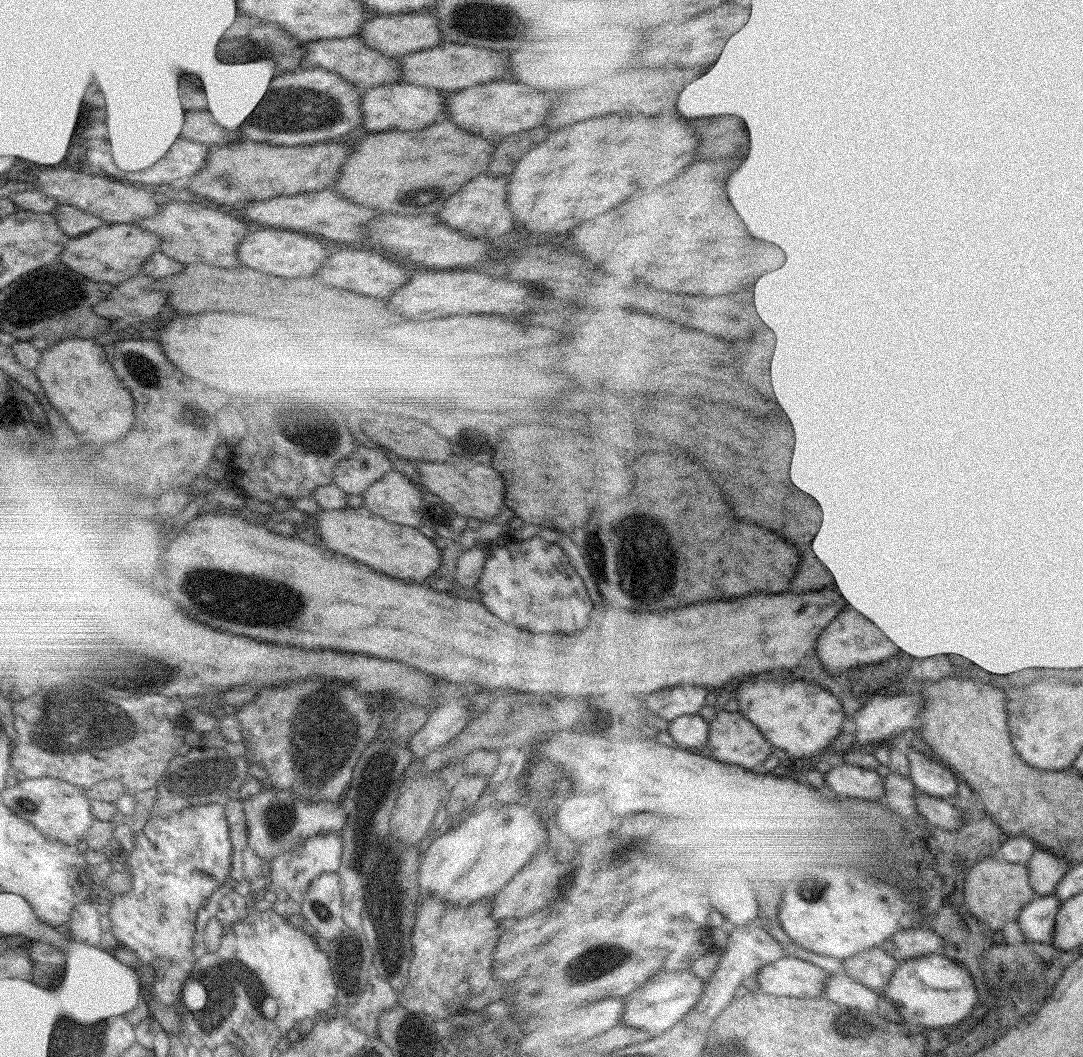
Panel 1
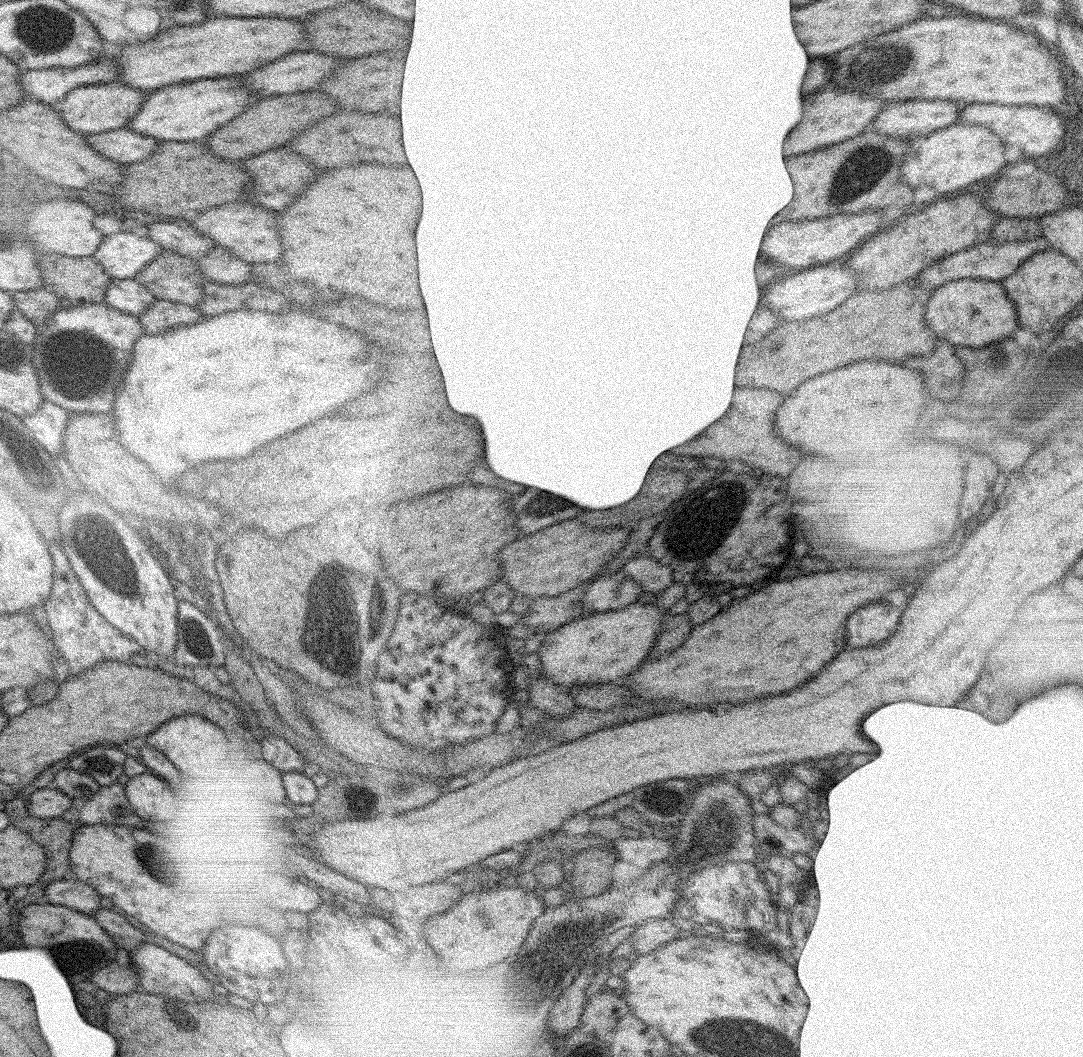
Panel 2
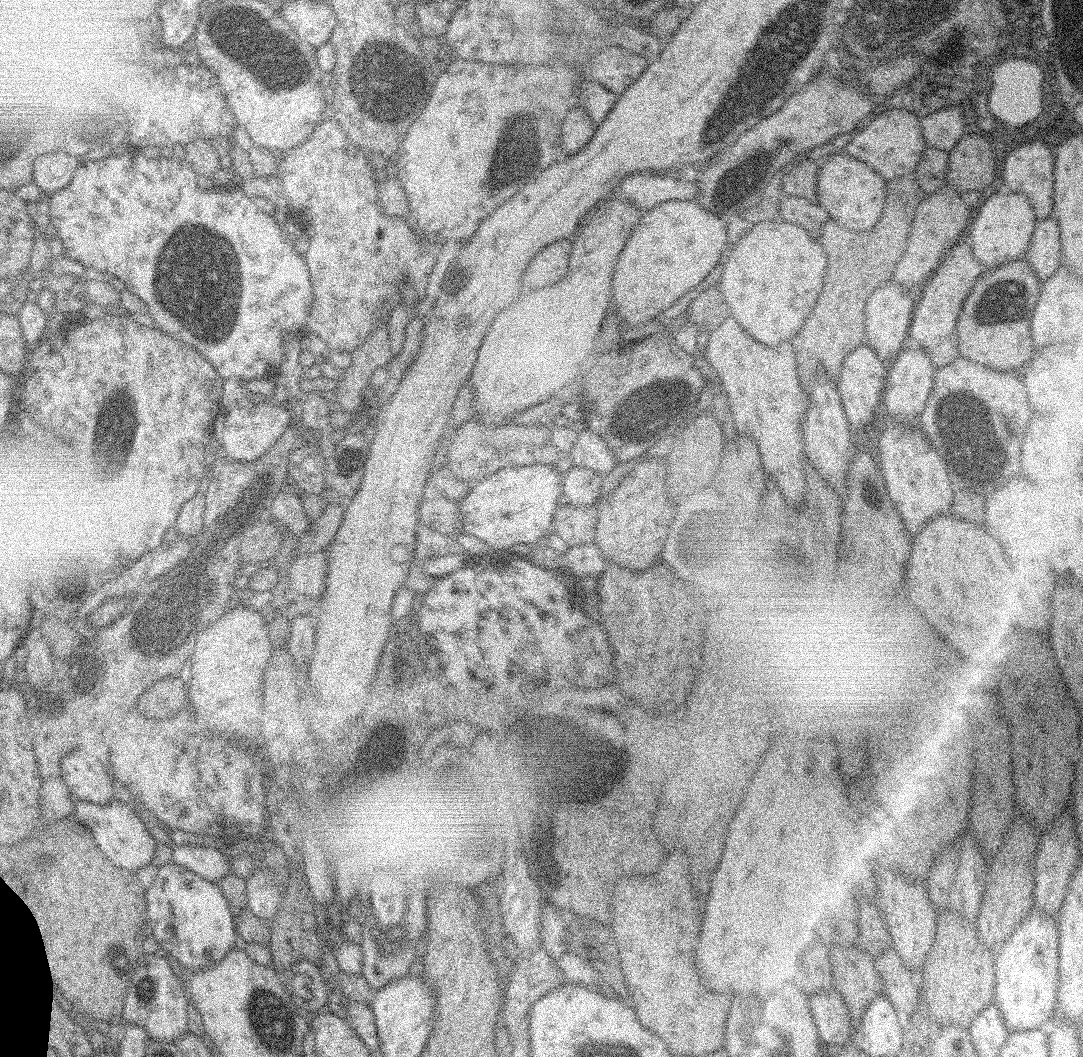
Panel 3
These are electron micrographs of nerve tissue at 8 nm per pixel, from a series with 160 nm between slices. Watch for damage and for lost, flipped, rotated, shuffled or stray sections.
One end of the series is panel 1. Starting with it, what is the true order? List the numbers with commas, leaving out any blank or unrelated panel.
1, 2, 3

